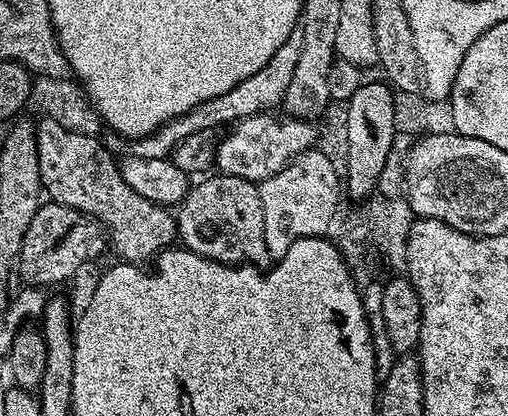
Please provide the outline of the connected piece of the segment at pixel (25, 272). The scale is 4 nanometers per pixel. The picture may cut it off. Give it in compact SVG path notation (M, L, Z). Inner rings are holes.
M47 201L38 207L36 216L32 216L32 224L28 224L28 232L24 232L16 274L23 278L23 283L31 287L54 286L57 282L72 277L89 258L96 257L107 246L108 238L101 222L89 218L76 208Z

